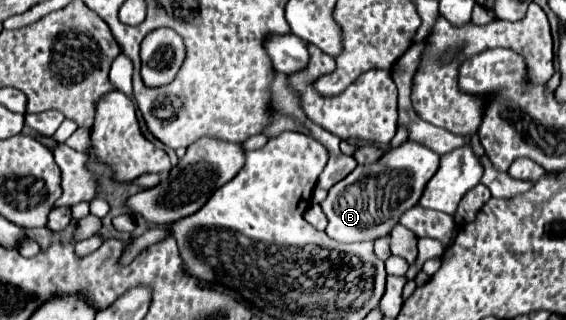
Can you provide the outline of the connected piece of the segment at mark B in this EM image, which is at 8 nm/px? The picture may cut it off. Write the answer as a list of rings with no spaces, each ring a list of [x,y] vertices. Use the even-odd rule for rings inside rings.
[[[404,142],[398,148],[390,148],[384,156],[366,166],[356,166],[344,180],[334,184],[322,202],[322,210],[328,218],[326,234],[342,244],[378,240],[390,234],[402,214],[416,206],[424,186],[438,170],[440,156],[416,142]]]

